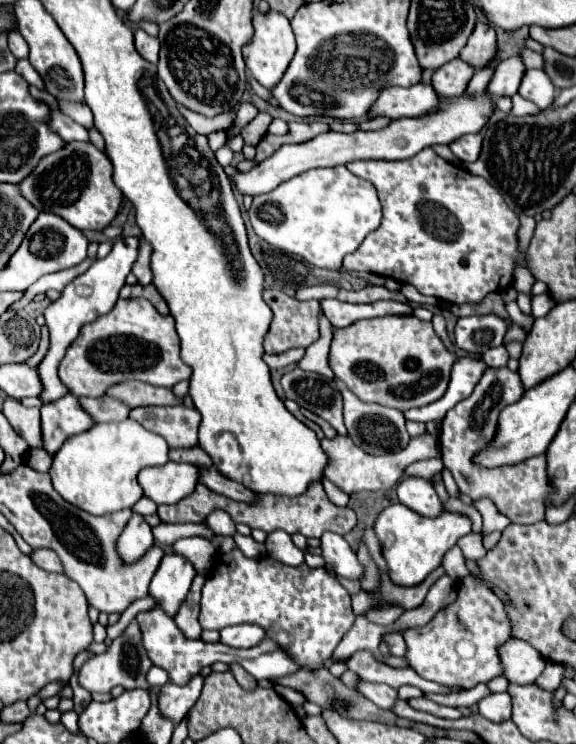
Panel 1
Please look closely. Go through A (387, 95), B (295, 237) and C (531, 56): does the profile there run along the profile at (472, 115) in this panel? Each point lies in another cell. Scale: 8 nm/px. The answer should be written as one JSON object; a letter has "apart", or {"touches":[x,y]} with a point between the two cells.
{"A":{"touches":[410,116]},"B":{"touches":[299,174]},"C":"apart"}

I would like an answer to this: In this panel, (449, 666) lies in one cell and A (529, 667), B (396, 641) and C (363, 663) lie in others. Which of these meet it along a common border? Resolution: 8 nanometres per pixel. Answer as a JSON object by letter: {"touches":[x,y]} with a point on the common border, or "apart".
{"A":{"touches":[499,654]},"B":{"touches":[405,643]},"C":{"touches":[433,680]}}

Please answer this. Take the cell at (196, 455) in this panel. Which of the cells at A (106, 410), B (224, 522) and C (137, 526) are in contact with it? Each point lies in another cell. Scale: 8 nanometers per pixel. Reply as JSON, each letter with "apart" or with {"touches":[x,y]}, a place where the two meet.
{"A":"apart","B":"apart","C":"apart"}

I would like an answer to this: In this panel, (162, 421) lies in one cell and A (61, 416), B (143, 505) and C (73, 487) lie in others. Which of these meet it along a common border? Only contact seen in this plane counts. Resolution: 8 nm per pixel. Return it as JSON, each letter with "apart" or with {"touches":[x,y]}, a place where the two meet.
{"A":"apart","B":"apart","C":{"touches":[150,430]}}

